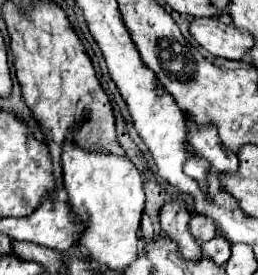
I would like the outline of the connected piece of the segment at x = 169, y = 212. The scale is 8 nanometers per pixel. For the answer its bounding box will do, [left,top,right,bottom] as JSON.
[159,199,201,259]

